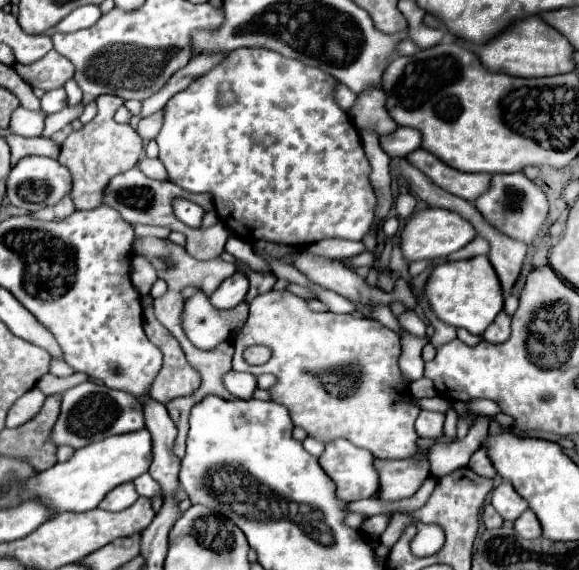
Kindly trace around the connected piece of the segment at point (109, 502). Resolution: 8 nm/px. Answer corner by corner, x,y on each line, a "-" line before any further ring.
124,483
124,485
118,485
116,489
112,489
102,499
102,503
98,507
106,509
106,511
122,511
122,509
130,507
136,499
138,499
138,493
136,493
134,485
132,483

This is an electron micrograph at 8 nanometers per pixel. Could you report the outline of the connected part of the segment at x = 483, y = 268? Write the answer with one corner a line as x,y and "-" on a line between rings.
478,255
474,259
464,261
444,261
436,265
432,275
428,277
424,295
432,311
442,321
446,321
452,327
462,327
472,335
482,335
504,307
500,281
494,267
488,261
488,255

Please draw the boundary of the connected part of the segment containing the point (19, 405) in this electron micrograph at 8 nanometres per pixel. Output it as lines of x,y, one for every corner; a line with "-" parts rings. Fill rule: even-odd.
34,387
30,391
24,393
24,397
20,397
8,411
8,427
18,427
18,425
24,425
26,421
30,421
42,407
46,395

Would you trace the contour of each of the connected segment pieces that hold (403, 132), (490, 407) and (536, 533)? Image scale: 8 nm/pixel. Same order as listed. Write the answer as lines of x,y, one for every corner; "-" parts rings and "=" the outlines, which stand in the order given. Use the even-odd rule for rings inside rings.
398,127
394,133
384,135
380,139
380,145
390,157
406,157
422,145
422,133
418,129
=
474,399
466,402
469,410
475,413
494,416
501,412
497,403
487,399
=
526,509
514,523
514,529
518,531
518,535
526,537
526,539
538,539
542,535
542,525
538,521
538,517
534,515
532,509

